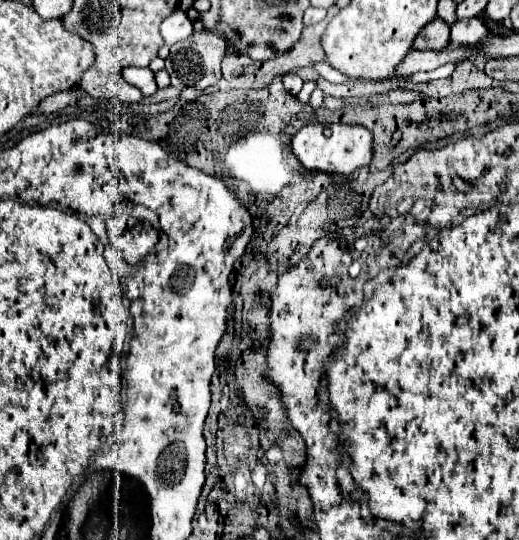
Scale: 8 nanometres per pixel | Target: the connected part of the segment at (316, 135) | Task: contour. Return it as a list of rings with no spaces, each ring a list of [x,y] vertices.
[[[306,124],[292,136],[292,152],[308,170],[350,174],[372,160],[372,134],[356,124]]]

